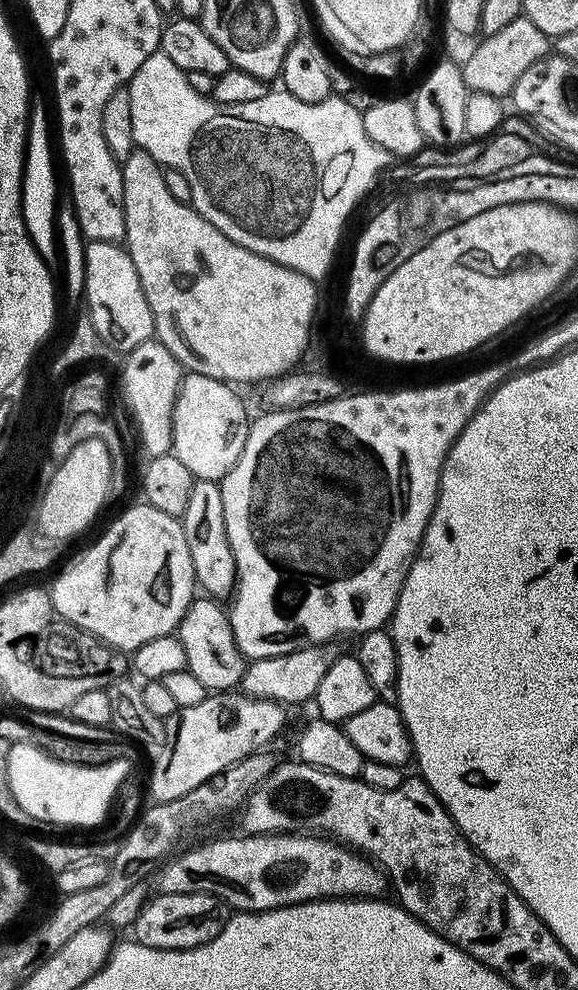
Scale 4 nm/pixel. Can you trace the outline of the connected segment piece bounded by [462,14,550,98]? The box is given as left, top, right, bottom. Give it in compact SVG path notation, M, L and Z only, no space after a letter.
M525 15L514 18L510 26L498 30L498 34L490 34L481 39L481 44L462 60L464 69L464 81L469 93L481 92L491 96L507 97L511 93L514 82L534 66L542 57L549 55L550 37L534 22L530 22Z

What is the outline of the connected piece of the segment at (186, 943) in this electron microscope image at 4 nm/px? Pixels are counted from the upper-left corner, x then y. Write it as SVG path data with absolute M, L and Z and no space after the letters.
M161 892L153 895L130 927L131 939L154 950L190 950L221 935L228 924L230 909L223 900L210 894L191 892Z

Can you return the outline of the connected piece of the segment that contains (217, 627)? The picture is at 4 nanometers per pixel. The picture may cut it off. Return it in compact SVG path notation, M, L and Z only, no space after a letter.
M193 602L182 618L178 635L182 646L186 646L187 669L206 686L209 693L227 692L237 687L236 683L246 676L246 657L238 650L234 642L234 630L228 621L228 613L222 607Z

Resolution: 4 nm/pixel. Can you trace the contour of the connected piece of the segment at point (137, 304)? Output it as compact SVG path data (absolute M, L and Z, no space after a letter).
M93 240L83 245L84 253L84 293L87 302L86 314L92 320L94 330L107 344L115 348L117 353L135 352L136 347L153 339L156 327L154 314L150 314L150 302L146 302L146 294L142 294L142 282L138 282L138 270L134 270L134 262L130 258L127 247L110 242Z

